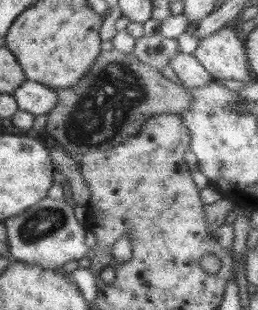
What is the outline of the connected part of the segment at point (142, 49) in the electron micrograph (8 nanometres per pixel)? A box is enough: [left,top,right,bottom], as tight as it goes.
[135,33,181,71]

